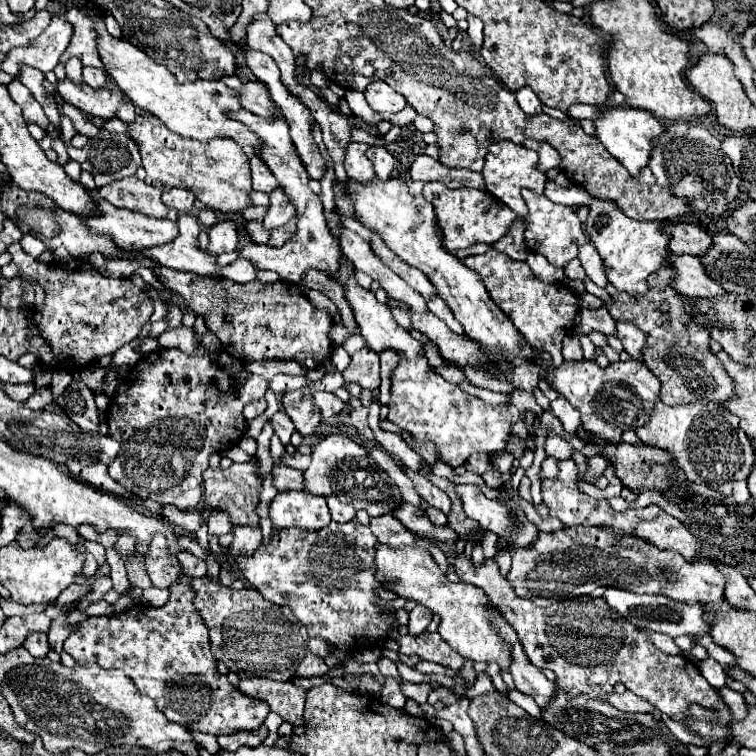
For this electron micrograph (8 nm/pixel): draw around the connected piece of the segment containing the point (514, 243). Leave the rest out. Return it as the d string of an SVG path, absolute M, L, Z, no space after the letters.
M515 221L511 231L499 239L497 243L493 243L493 247L503 253L507 253L511 259L517 259L517 261L525 261L527 257L527 247L525 247L525 241L523 241L523 229L525 229L525 223L523 221Z

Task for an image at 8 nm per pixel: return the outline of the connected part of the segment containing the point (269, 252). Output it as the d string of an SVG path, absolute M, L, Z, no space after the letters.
M245 109L233 111L229 115L241 123L245 123L263 141L263 149L257 151L257 155L267 163L271 173L277 177L279 185L285 189L289 199L295 203L297 217L299 217L297 233L285 245L271 247L271 245L261 245L261 243L247 243L239 249L239 255L251 259L257 269L271 269L271 271L279 273L281 279L285 279L289 283L299 283L299 279L303 277L307 267L313 267L313 269L323 271L325 275L331 275L337 279L337 275L339 275L337 273L339 271L339 247L337 247L337 241L333 239L333 235L329 233L327 221L323 217L321 199L309 189L309 175L305 171L305 165L301 163L301 159L297 155L297 149L293 147L293 141L289 135L289 125L283 119L269 123L269 121L259 119L257 115L253 115Z

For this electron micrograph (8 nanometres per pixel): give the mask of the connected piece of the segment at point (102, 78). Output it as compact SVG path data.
M83 67L83 81L91 87L105 87L111 83L111 79L105 75L105 71L97 69L97 67Z

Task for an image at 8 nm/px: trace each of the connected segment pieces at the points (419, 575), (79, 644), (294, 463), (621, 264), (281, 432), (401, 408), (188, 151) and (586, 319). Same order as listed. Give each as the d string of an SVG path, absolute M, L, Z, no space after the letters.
M377 543L375 547L375 563L377 563L377 581L385 585L385 581L395 581L391 587L399 597L415 599L421 605L429 607L433 613L441 615L441 637L457 649L459 655L473 659L473 661L495 661L503 671L509 671L513 663L513 645L505 643L501 635L495 631L491 619L495 615L495 609L489 605L489 597L479 587L473 587L469 583L451 583L437 567L435 559L423 545L413 547L389 547L383 543Z
M181 551L177 559L187 579L169 587L171 595L163 607L147 607L147 605L137 603L131 609L117 613L117 615L89 617L81 623L81 627L75 633L69 635L63 649L79 665L97 663L103 669L121 669L143 695L149 695L155 701L157 709L161 709L169 721L185 729L209 733L215 737L227 735L239 729L247 729L247 731L257 729L263 725L265 717L269 715L269 707L265 707L265 703L257 699L249 699L249 695L245 695L237 687L231 687L227 677L217 671L215 657L209 651L209 629L205 627L201 615L197 615L197 607L193 607L193 589L189 587L189 579L203 577L207 571L207 563L189 551Z
M293 453L293 455L283 455L283 459L281 459L283 463L287 463L289 467L295 467L295 469L299 469L299 471L305 471L307 467L309 467L309 463L311 463L311 455L301 455L301 453Z
M593 199L589 209L585 231L589 233L589 239L595 243L607 267L609 283L613 283L619 291L627 291L629 295L643 295L647 291L647 277L657 271L671 253L667 233L671 221L629 219L613 201L607 199Z
M277 411L277 413L271 417L271 425L273 425L275 435L281 439L281 443L283 443L283 445L289 445L291 435L293 435L293 431L295 431L293 421L291 421L283 411Z
M353 275L347 279L349 305L355 311L361 335L367 347L375 353L393 349L399 355L399 365L391 373L391 401L389 401L389 419L401 429L409 431L419 443L431 441L437 447L439 457L451 465L465 465L469 453L493 453L505 447L511 427L521 419L521 413L515 405L489 405L483 399L465 393L459 385L445 381L429 365L423 343L413 339L409 331L399 327L391 315L391 309L375 299L369 289L357 285Z
M139 115L135 123L129 123L129 131L133 141L137 141L143 157L143 169L147 171L147 177L153 181L161 181L167 189L169 187L181 187L191 189L201 199L203 205L207 205L213 211L219 213L241 213L245 207L251 207L251 171L249 171L249 159L243 153L243 149L231 141L231 139L211 139L211 141L193 141L185 139L173 131L169 131L157 117L153 115Z
M605 307L591 311L591 309L581 309L575 321L575 331L577 333L591 333L591 331L601 331L605 335L617 335L617 321L613 321L613 315Z

